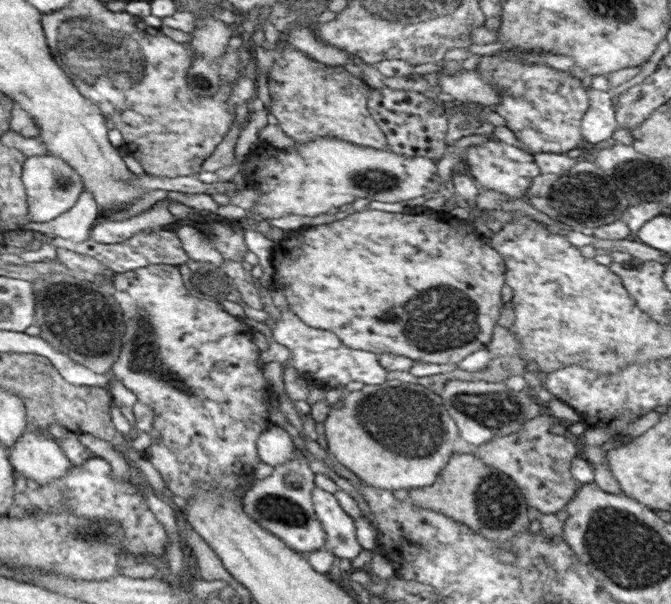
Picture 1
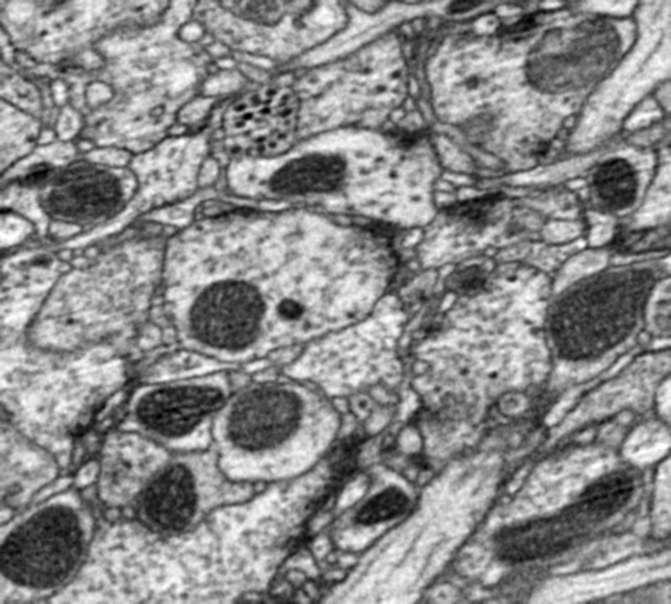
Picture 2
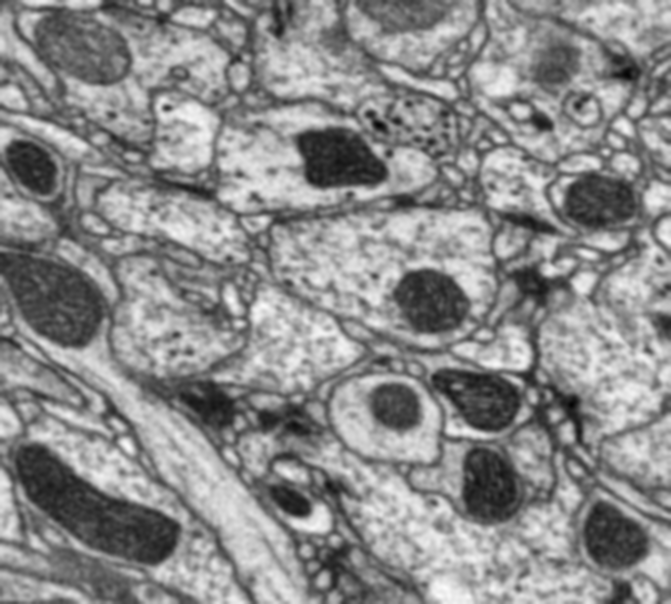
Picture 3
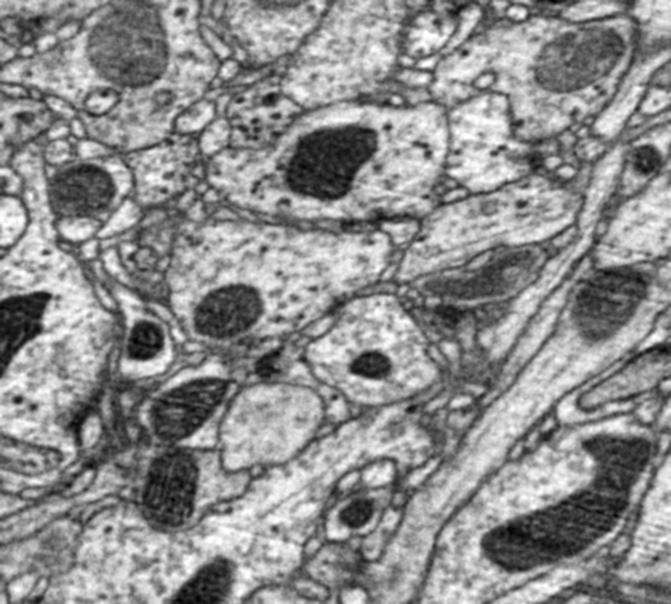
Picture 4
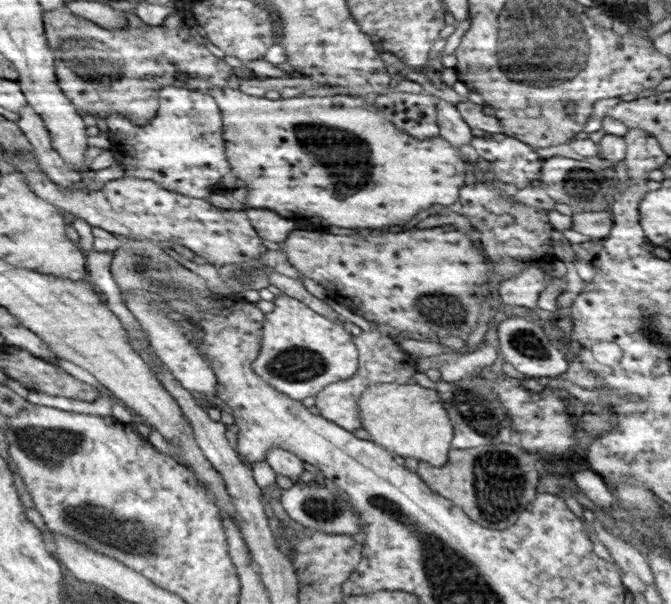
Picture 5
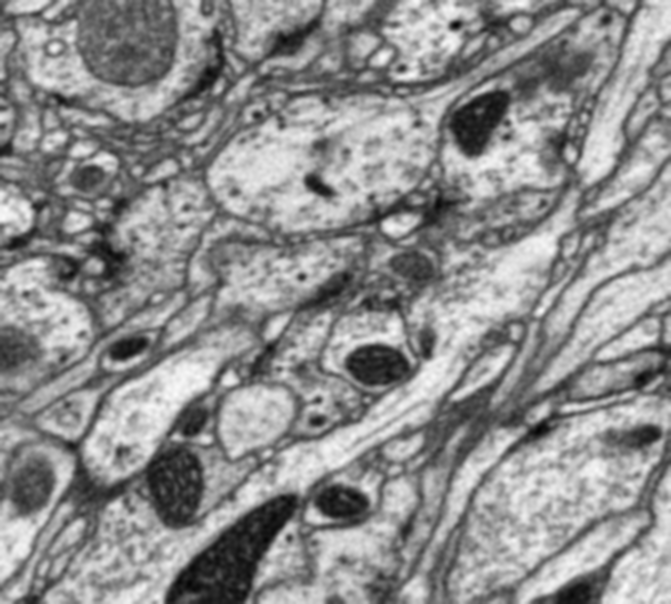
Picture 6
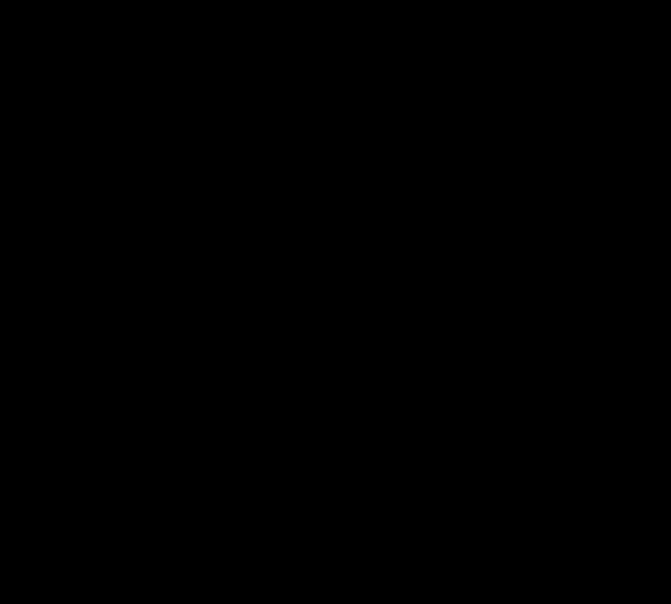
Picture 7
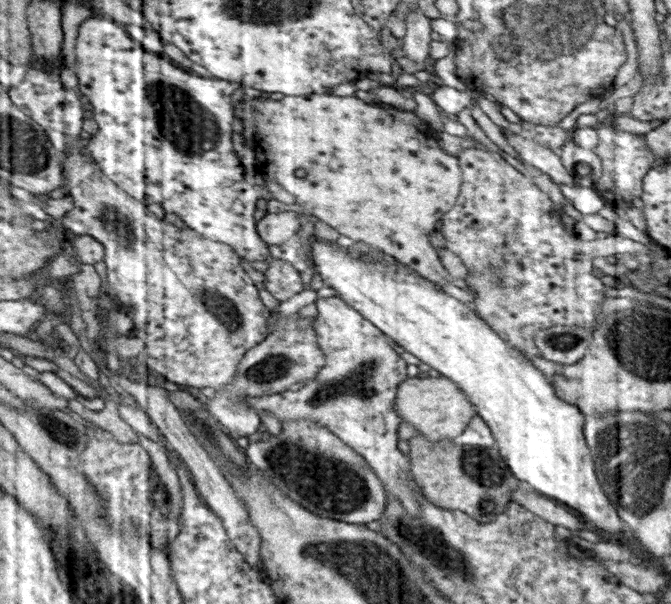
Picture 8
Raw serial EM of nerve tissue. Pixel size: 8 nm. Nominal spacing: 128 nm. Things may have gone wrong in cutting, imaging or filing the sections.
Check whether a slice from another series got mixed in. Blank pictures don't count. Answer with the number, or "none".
none

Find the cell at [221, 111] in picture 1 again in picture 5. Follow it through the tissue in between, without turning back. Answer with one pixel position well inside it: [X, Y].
[102, 71]

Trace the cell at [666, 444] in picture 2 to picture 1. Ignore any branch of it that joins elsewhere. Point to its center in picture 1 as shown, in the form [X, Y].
[37, 458]

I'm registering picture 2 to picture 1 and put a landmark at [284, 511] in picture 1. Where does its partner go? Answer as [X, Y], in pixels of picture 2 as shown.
[386, 511]

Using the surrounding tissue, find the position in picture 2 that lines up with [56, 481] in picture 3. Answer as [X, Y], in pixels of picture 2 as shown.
[602, 491]

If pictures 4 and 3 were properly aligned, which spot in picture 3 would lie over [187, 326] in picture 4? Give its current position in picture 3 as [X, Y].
[471, 316]

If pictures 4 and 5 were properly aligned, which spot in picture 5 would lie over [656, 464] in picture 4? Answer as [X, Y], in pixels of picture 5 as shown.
[14, 464]

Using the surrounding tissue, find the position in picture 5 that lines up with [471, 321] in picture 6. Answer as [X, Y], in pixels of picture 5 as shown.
[199, 321]

